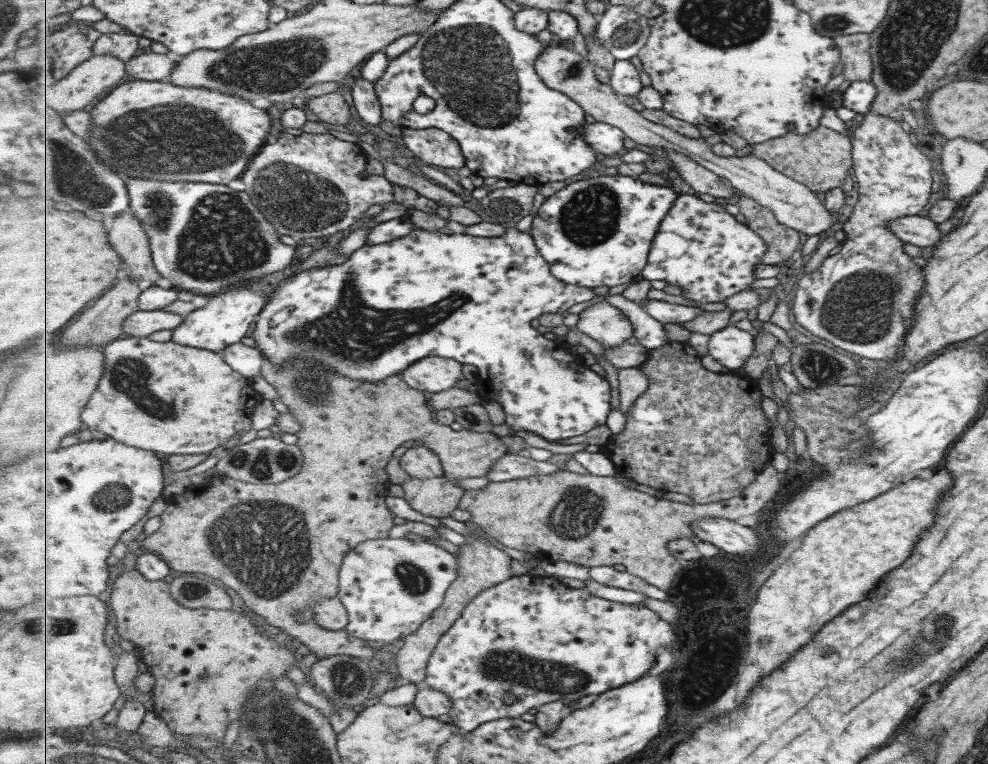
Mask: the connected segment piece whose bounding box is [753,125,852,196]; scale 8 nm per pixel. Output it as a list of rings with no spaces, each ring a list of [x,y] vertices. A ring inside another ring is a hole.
[[[822,125],[811,133],[791,132],[767,142],[756,143],[753,145],[753,150],[759,158],[766,160],[775,170],[803,183],[809,190],[820,196],[835,187],[842,186],[847,168],[837,168],[837,166],[841,166],[845,158],[852,157],[849,156],[849,152],[852,152],[849,138]]]

